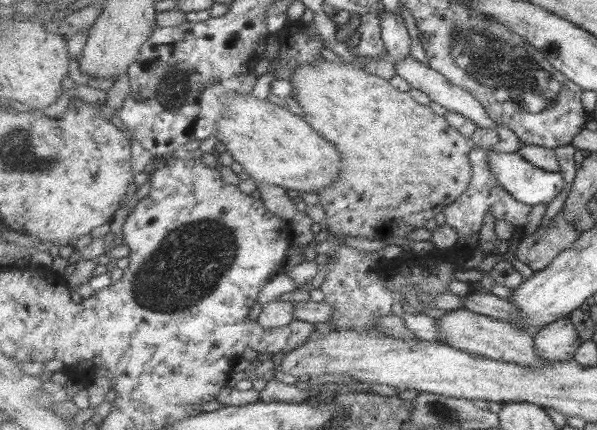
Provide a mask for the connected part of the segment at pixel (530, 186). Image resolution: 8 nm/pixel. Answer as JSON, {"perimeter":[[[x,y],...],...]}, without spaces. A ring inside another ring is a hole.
{"perimeter":[[[494,148],[488,153],[488,160],[497,183],[521,203],[527,205],[539,205],[539,202],[549,203],[565,189],[565,181],[563,181],[563,175],[560,172],[541,169],[534,163],[529,163],[518,152],[504,153],[502,150]]]}

